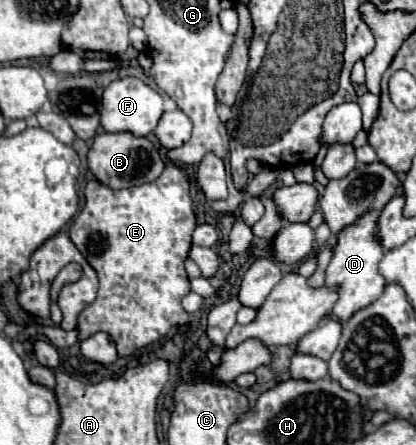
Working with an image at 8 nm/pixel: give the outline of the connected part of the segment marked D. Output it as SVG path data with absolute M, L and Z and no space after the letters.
M368 211L354 225L348 225L338 233L334 255L326 267L326 285L340 285L340 299L332 311L340 321L350 319L354 311L370 305L378 295L382 295L386 285L386 279L378 271L378 263L384 255L384 247L378 237L378 219L380 211Z

